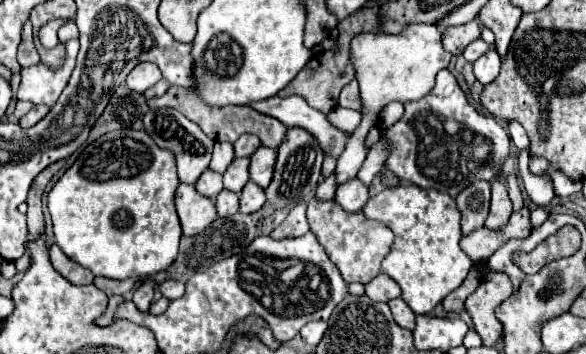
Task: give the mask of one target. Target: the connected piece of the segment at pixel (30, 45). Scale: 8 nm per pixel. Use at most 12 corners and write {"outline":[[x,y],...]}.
{"outline":[[26,20],[18,48],[18,64],[32,66],[40,56],[32,42],[32,24]]}

